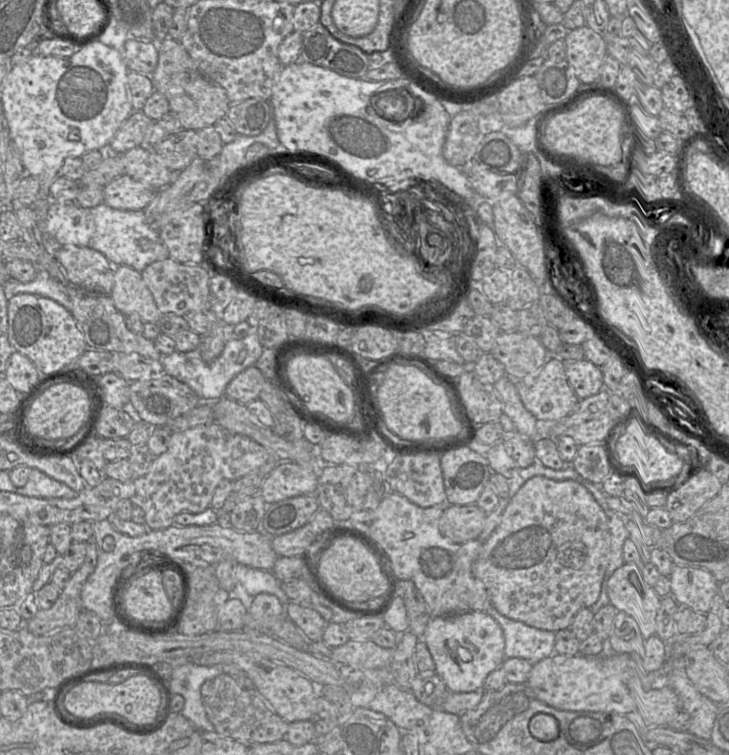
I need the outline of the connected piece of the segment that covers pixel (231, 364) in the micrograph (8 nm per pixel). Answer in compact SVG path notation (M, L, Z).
M249 333L245 338L229 341L220 356L211 363L206 363L200 355L199 347L190 352L175 351L161 356L164 373L188 385L202 402L215 402L225 396L230 381L249 367L255 366L264 352L256 333Z

